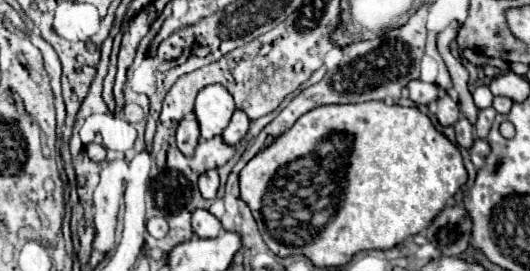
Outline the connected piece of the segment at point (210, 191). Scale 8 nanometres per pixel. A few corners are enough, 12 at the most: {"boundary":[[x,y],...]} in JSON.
{"boundary":[[218,171],[202,173],[198,187],[204,199],[214,199],[220,187]]}

